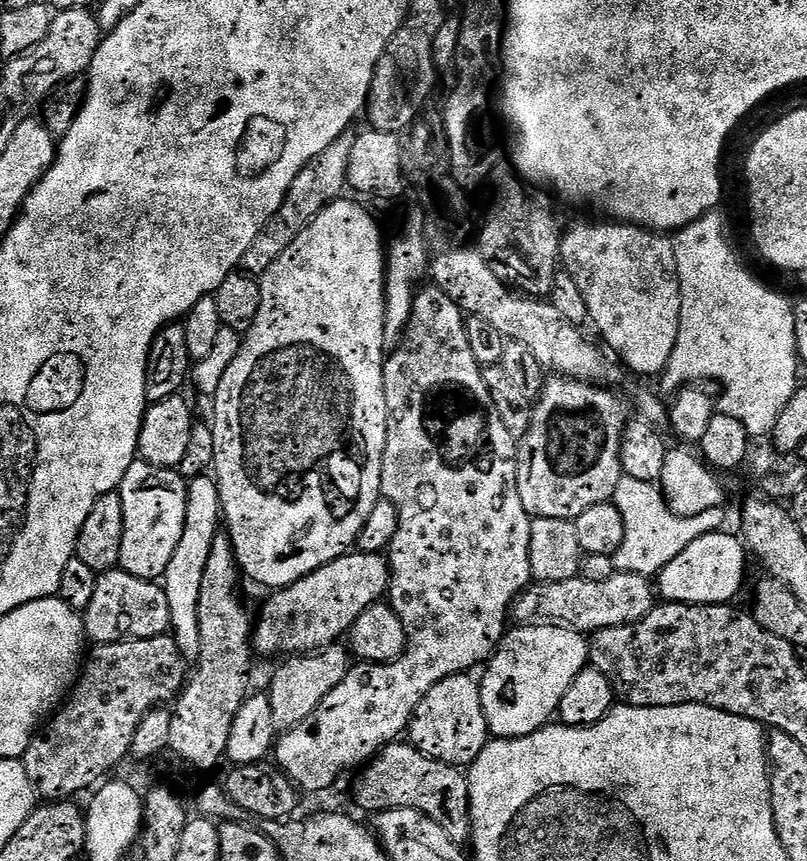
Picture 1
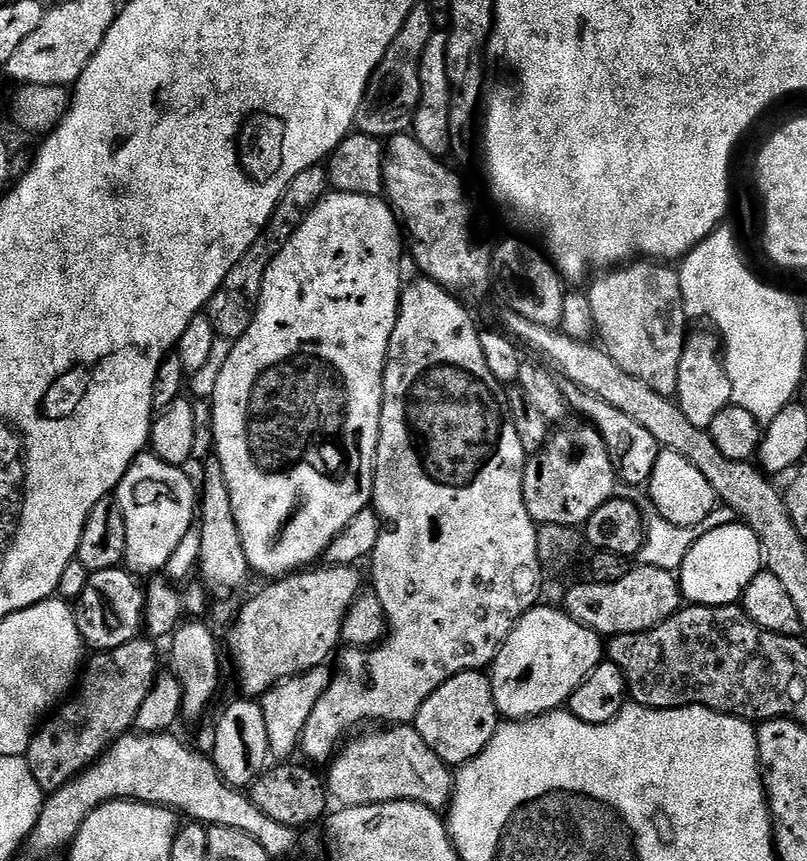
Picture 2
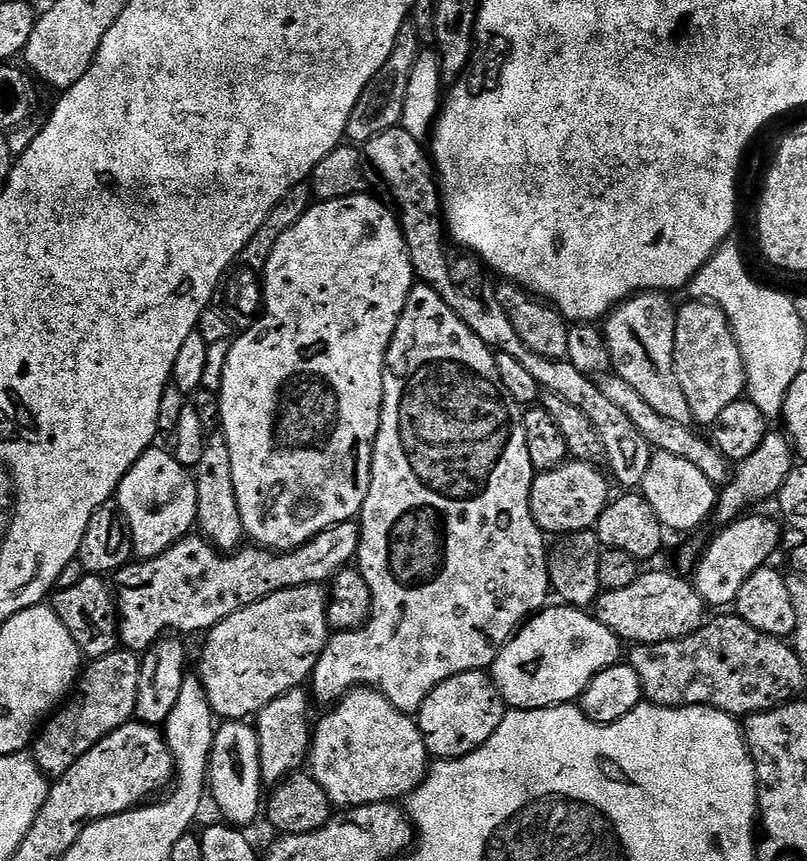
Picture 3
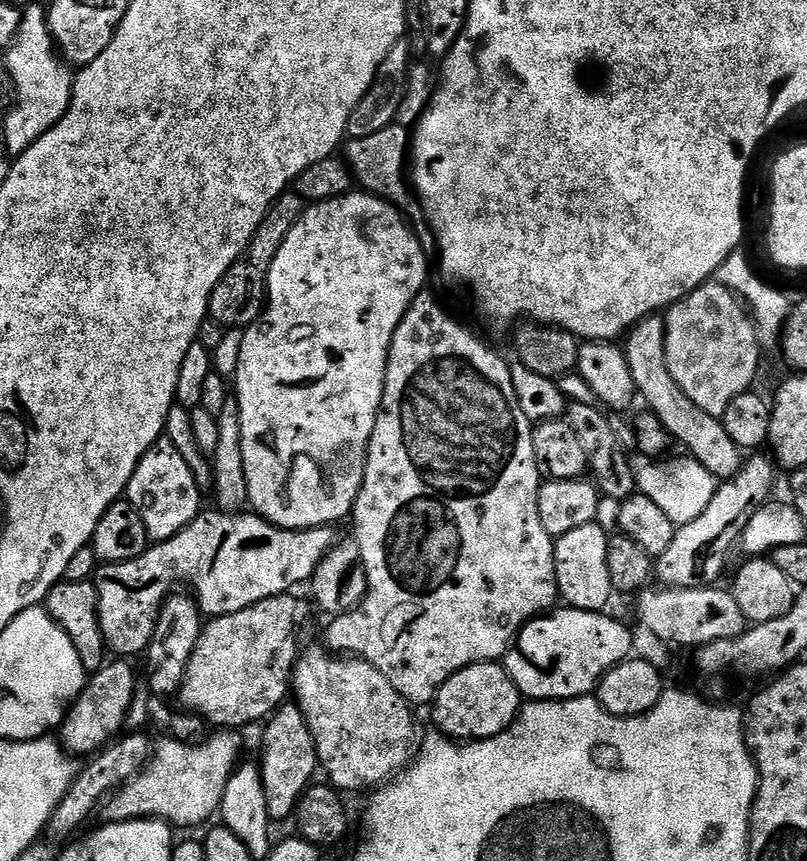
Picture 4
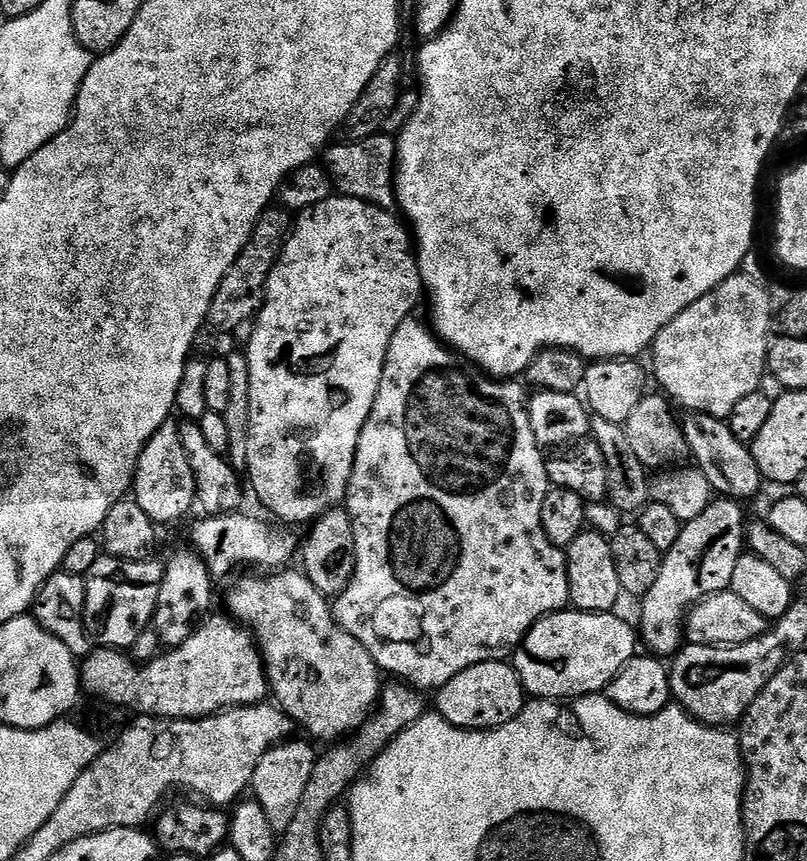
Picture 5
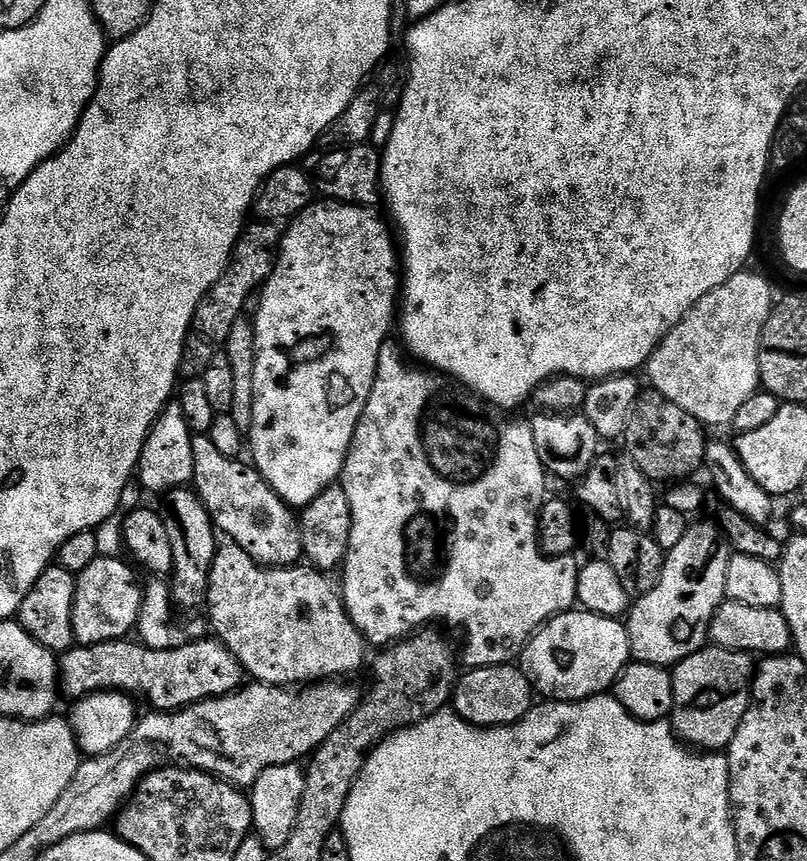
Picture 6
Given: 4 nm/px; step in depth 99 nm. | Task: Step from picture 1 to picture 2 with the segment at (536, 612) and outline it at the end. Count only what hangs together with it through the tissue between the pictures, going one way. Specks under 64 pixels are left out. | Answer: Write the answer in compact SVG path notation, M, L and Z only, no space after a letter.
M645 564L629 567L626 578L613 584L576 584L565 594L562 603L563 611L604 638L650 630L666 622L666 618L679 612L681 607L682 595L677 573Z

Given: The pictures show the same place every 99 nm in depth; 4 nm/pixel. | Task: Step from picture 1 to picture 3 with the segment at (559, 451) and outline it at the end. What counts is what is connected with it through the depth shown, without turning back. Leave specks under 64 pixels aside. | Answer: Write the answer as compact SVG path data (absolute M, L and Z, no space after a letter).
M569 459L548 471L541 471L533 479L532 489L530 490L530 510L534 514L534 522L539 526L541 532L567 538L575 532L582 532L588 529L595 529L599 516L610 501L608 495L608 484L610 480L603 471L598 470L595 463L588 463L584 460Z

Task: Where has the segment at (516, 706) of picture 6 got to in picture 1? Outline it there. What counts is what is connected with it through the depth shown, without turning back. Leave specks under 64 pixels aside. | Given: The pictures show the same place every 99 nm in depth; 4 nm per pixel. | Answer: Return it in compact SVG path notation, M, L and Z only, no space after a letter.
M461 674L438 682L438 686L418 702L418 710L406 733L411 745L422 754L461 770L476 761L490 739L486 714L482 710L480 680L472 678Z

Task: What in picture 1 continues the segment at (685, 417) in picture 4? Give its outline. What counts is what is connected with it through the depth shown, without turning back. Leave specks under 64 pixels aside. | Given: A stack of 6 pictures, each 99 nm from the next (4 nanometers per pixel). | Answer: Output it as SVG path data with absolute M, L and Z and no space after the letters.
M601 221L578 222L563 233L560 241L563 271L569 272L574 282L578 282L578 290L582 290L586 298L591 327L596 327L604 335L605 342L620 355L619 363L640 376L659 377L667 369L670 354L674 354L680 317L686 311L678 282L674 243L667 235L639 228L636 224Z

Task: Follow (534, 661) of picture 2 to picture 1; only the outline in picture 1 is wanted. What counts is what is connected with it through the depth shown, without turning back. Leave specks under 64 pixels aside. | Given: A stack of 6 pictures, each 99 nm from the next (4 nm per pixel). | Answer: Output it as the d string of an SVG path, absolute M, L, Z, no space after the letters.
M547 622L505 631L503 642L487 661L480 680L482 710L486 714L489 733L502 740L514 740L545 727L557 715L562 694L566 694L570 682L578 678L587 664L585 633Z

